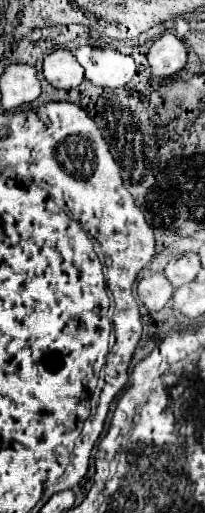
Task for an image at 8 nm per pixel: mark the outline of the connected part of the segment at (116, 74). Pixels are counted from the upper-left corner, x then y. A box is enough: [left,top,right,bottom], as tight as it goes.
[76,45,136,87]

